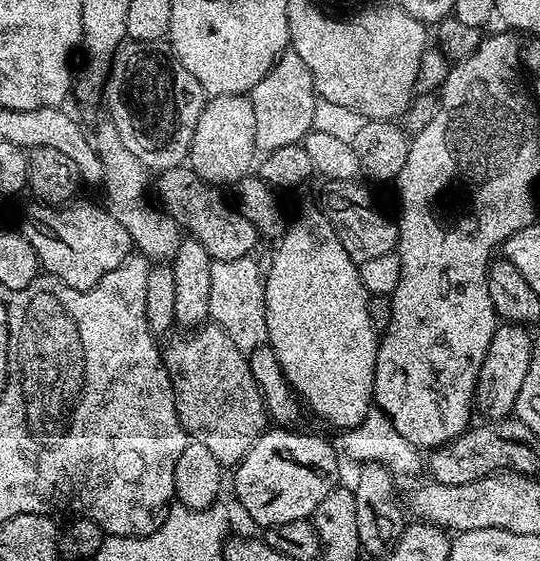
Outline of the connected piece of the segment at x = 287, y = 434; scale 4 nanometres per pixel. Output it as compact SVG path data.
M269 427L269 428L267 428L267 429L265 429L265 430L264 430L264 434L262 434L262 435L261 435L261 436L260 436L260 438L259 438L259 439L258 439L258 443L254 443L254 447L250 447L250 451L246 451L246 455L245 455L245 456L244 456L244 458L242 458L242 460L241 460L241 461L240 461L240 463L239 463L239 465L237 465L237 466L235 466L235 469L234 469L234 473L236 473L236 478L234 478L234 479L233 479L233 481L232 481L232 485L233 485L233 487L234 487L234 488L236 488L236 497L237 497L237 499L238 499L238 500L240 500L240 505L241 505L241 507L242 507L242 508L244 508L244 509L245 509L245 511L246 511L246 512L248 512L248 517L249 517L249 519L250 519L250 520L252 520L252 521L257 521L257 523L258 523L258 524L260 524L260 527L271 527L271 526L273 526L273 525L281 525L281 524L282 524L282 523L294 523L294 522L295 522L295 521L303 521L303 520L305 520L305 519L308 519L308 518L311 518L311 515L312 515L312 512L313 512L313 511L315 511L315 510L316 510L316 508L317 508L317 507L318 507L318 503L322 503L322 499L326 499L326 495L330 495L330 491L334 491L334 490L335 490L335 489L337 489L337 487L338 487L338 482L339 482L339 481L336 481L336 480L338 480L338 479L339 479L339 477L340 477L340 461L341 461L341 458L340 458L340 457L339 457L339 456L338 456L338 453L337 453L337 450L336 450L336 449L335 449L335 448L334 448L334 445L333 445L333 449L334 449L334 450L332 450L332 445L331 445L331 443L330 443L330 442L328 442L328 441L323 441L323 439L322 439L322 438L320 438L320 437L314 437L314 436L313 436L313 435L312 435L312 434L310 434L310 433L295 433L295 432L296 432L296 431L297 431L297 430L296 430L296 429L295 429L295 428L292 428L292 427Z

